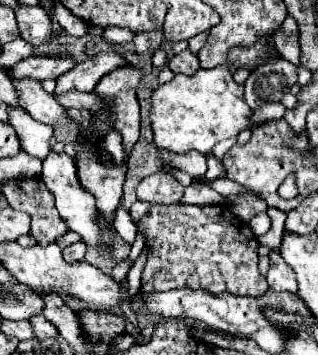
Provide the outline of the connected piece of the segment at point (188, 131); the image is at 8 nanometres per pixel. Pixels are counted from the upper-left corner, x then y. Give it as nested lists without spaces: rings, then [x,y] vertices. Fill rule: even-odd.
[[[228,66],[198,70],[194,76],[176,74],[170,82],[158,86],[152,92],[150,118],[152,118],[152,130],[154,130],[154,144],[158,148],[166,148],[166,150],[176,152],[176,154],[186,154],[190,150],[198,150],[202,154],[208,154],[220,140],[234,138],[242,130],[252,128],[252,108],[244,100],[244,86],[234,82]]]

